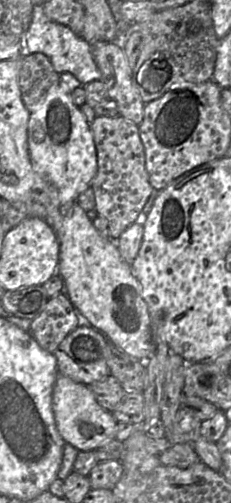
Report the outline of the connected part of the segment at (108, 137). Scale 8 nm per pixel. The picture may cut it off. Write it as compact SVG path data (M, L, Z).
M96 116L90 125L97 152L97 173L91 182L95 194L96 210L99 216L108 221L111 240L118 240L121 234L133 223L142 221L141 212L154 188L149 182L149 175L145 164L145 151L139 135L139 125L124 119L122 116L114 118Z

